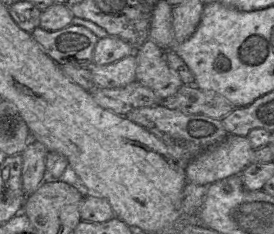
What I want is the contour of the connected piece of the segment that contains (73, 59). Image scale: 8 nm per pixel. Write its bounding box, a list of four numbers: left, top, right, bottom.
[31,25,99,68]

